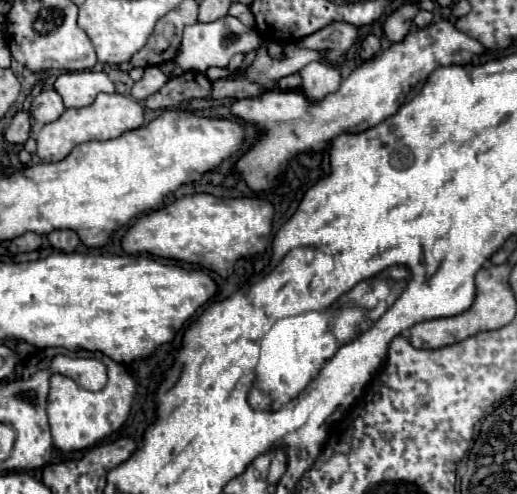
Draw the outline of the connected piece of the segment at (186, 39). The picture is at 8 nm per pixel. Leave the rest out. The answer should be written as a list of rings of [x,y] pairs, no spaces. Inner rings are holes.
[[[223,17],[217,19],[213,23],[195,23],[189,25],[183,31],[183,41],[181,41],[181,49],[175,57],[177,65],[183,71],[199,71],[205,73],[207,67],[217,65],[217,67],[227,67],[229,59],[237,53],[247,53],[247,51],[255,51],[259,47],[259,35],[255,31],[251,31],[249,27],[245,27],[237,17]]]

